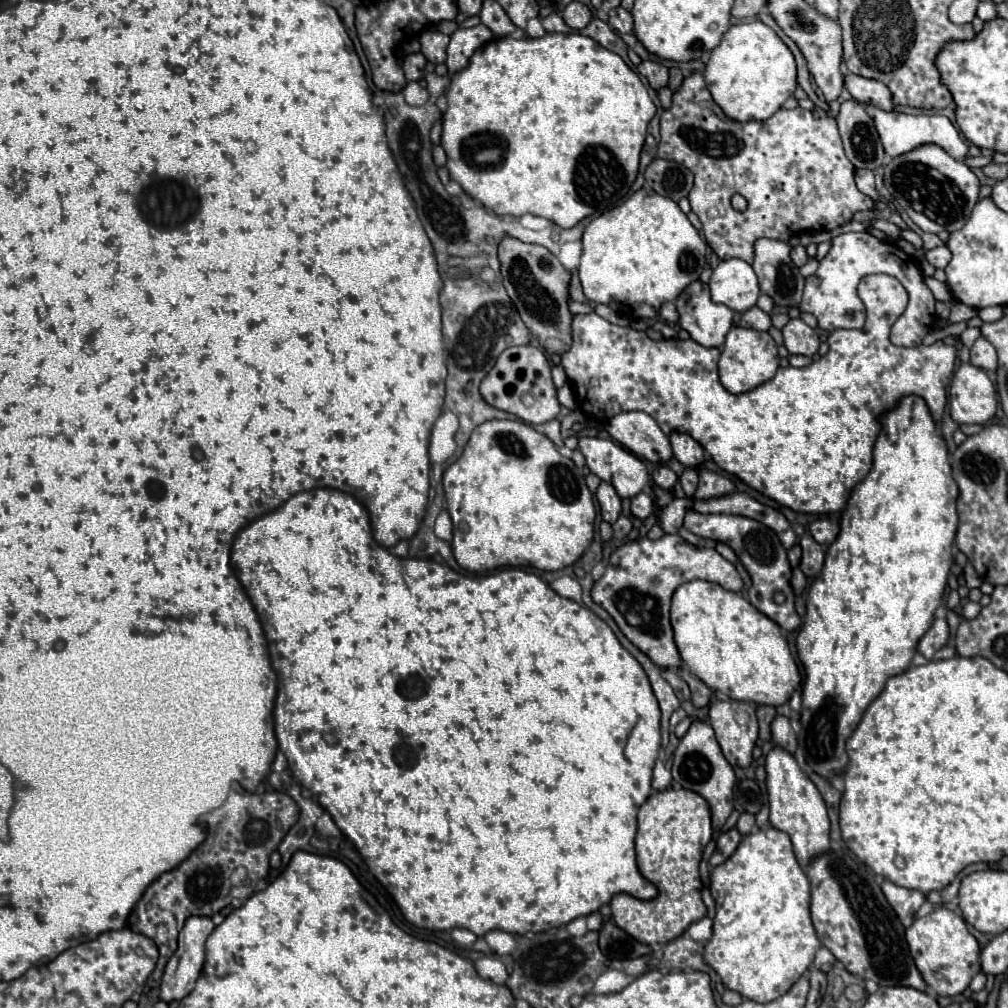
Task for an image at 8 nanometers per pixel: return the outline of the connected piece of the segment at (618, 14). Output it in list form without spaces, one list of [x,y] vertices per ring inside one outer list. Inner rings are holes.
[[[617,7],[615,13],[613,9],[609,11],[609,25],[617,31],[617,33],[631,33],[633,31],[633,15],[631,11]]]

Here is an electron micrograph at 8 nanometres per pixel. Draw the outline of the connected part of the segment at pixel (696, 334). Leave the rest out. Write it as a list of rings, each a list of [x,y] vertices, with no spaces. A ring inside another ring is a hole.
[[[693,281],[675,299],[679,313],[679,327],[685,329],[693,341],[705,347],[723,347],[725,335],[733,323],[733,311],[727,305],[713,303],[709,285]]]

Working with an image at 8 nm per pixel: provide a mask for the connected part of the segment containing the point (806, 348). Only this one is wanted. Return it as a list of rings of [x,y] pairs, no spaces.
[[[789,319],[783,327],[785,347],[791,355],[815,355],[819,349],[819,335],[801,319]]]

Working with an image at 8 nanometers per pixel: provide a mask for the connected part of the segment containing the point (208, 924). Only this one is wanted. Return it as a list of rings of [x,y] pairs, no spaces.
[[[189,917],[185,927],[179,933],[179,947],[171,955],[163,981],[161,981],[161,999],[165,1003],[181,1001],[187,997],[205,963],[205,941],[215,929],[211,917]]]

